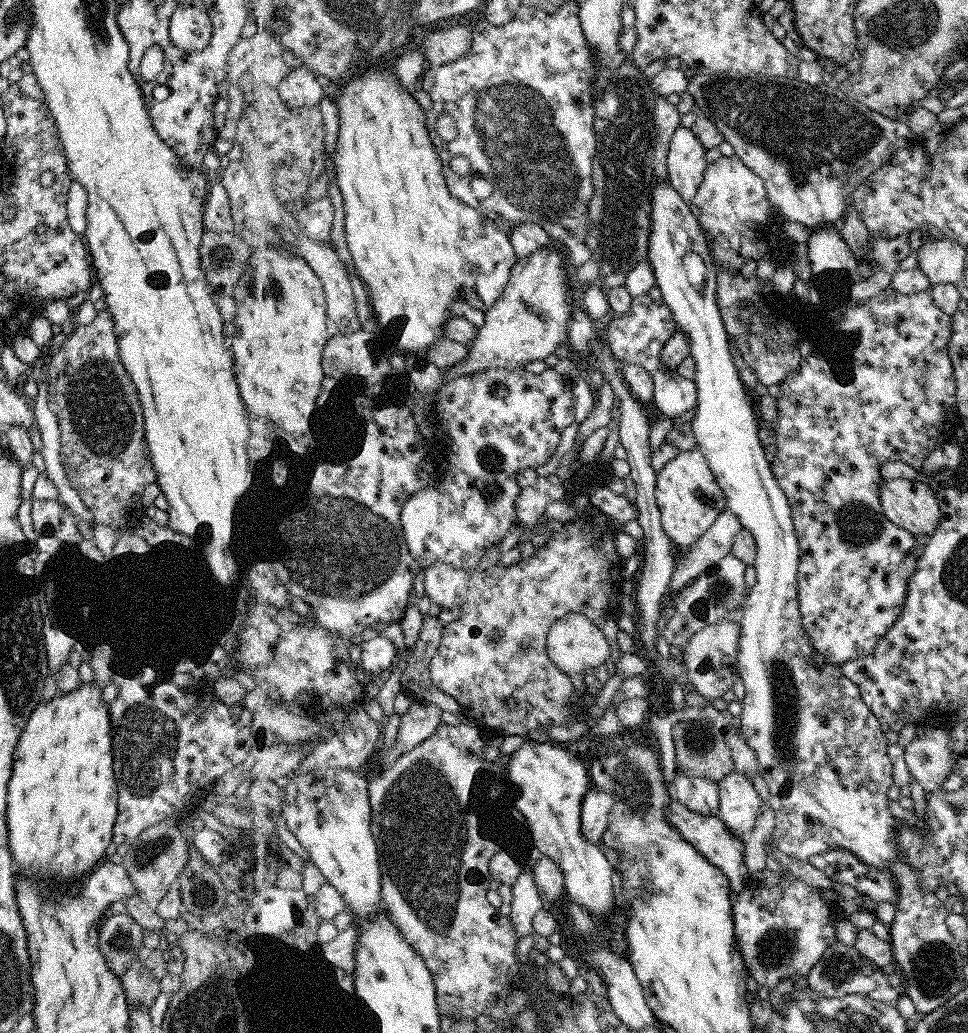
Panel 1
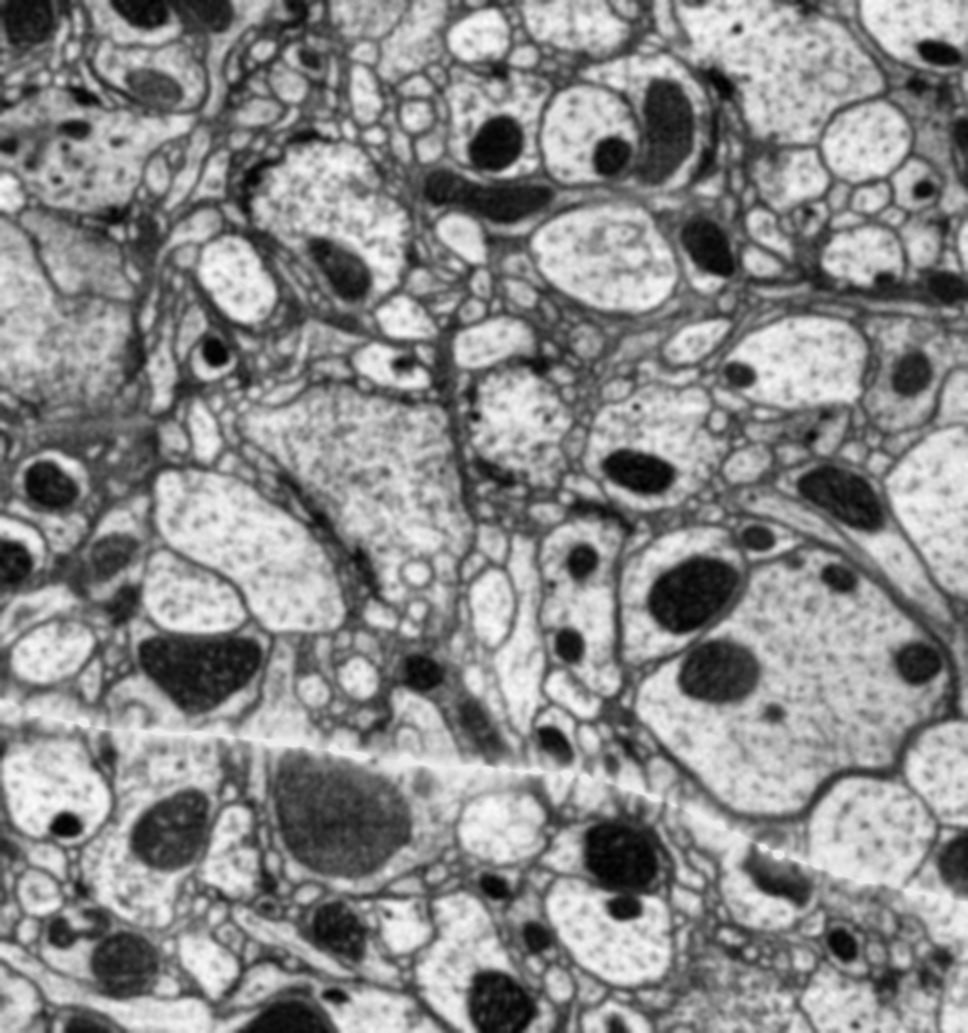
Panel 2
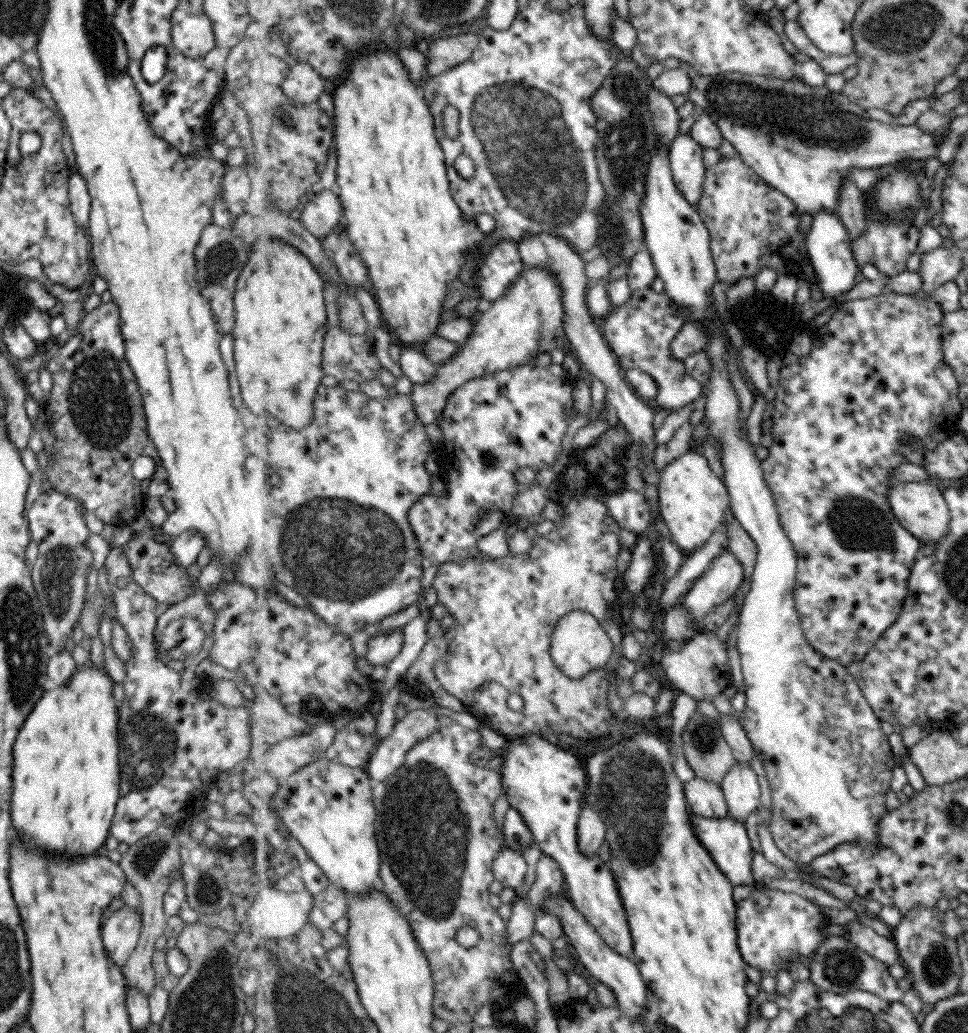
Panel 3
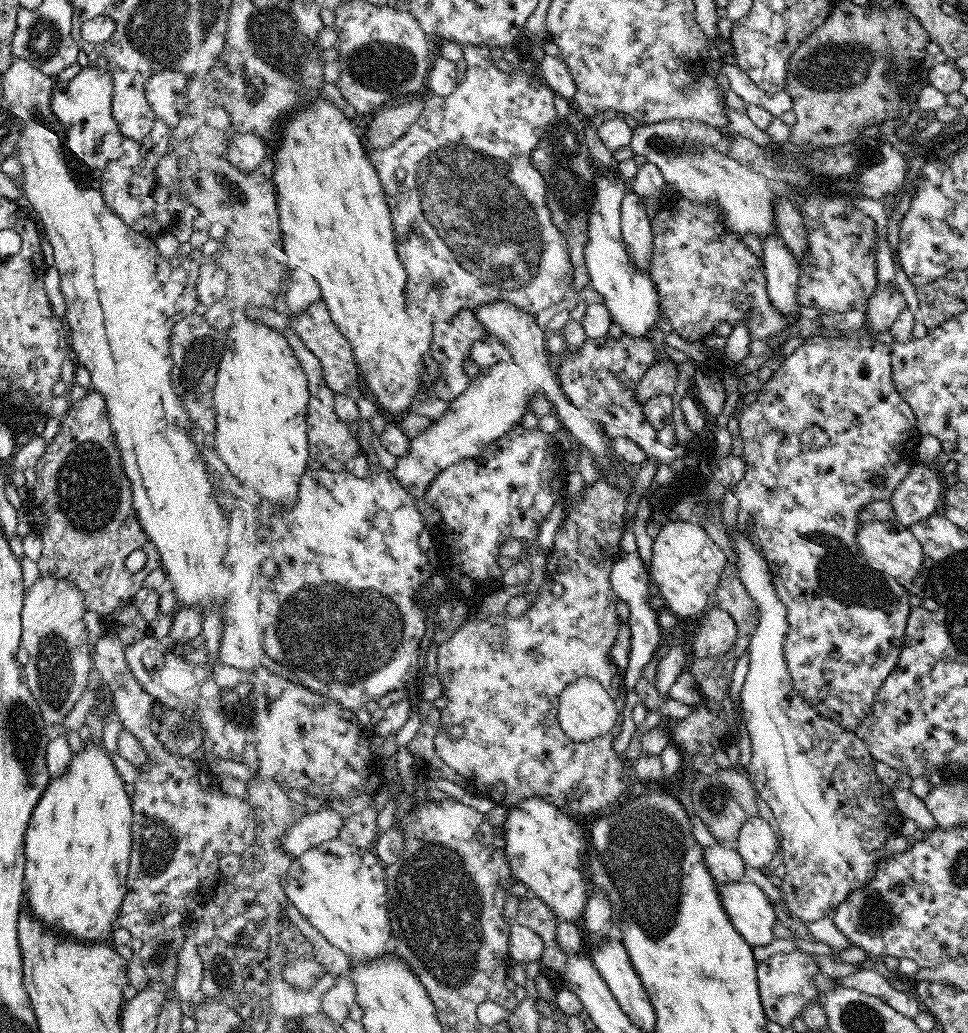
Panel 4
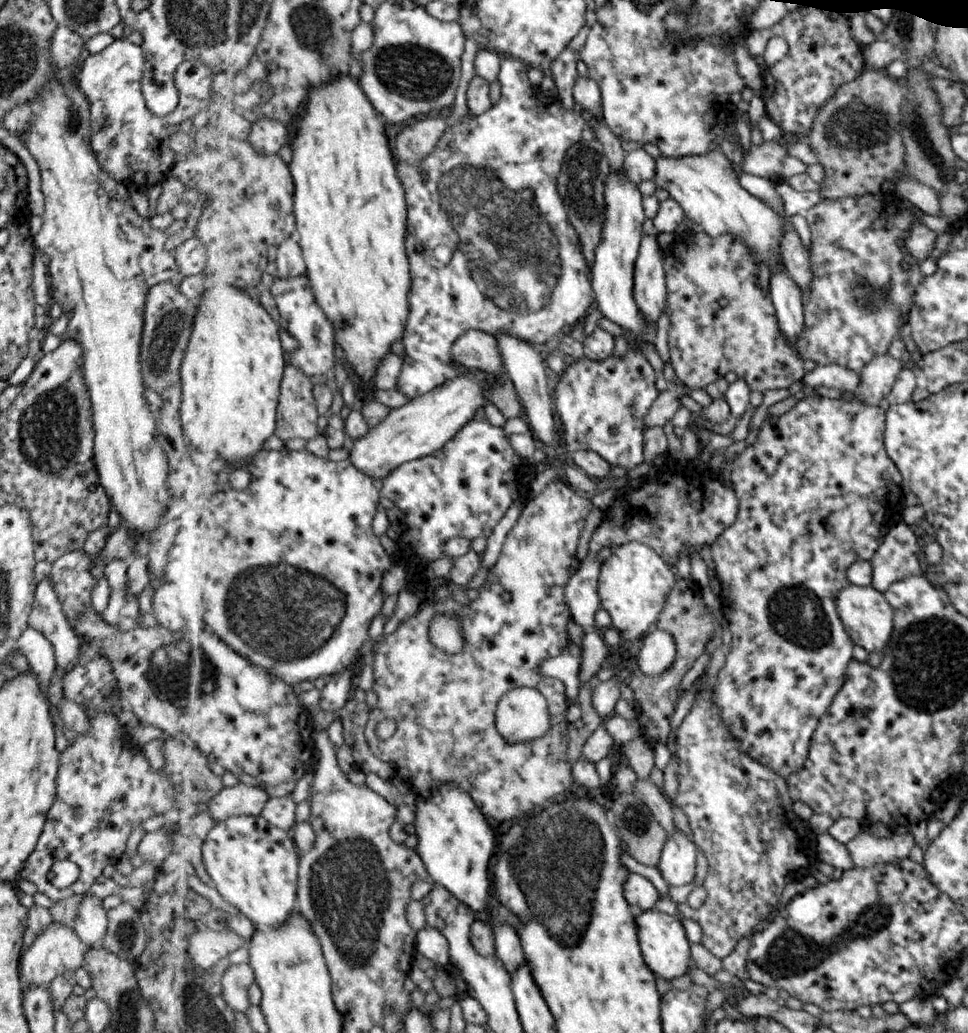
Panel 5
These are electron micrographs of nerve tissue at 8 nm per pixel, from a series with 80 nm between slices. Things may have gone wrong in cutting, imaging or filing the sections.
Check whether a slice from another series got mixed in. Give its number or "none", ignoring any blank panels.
2

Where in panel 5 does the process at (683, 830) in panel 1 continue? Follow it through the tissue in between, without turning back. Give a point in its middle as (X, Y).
(665, 940)

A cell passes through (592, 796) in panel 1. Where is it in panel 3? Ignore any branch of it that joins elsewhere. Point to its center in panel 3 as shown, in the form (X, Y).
(592, 834)

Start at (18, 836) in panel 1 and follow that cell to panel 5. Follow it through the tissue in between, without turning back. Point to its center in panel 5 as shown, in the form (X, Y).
(2, 780)

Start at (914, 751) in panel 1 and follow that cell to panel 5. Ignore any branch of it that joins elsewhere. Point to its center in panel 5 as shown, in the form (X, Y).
(864, 850)

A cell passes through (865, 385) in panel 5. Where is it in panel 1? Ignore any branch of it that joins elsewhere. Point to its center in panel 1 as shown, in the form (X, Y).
(943, 262)

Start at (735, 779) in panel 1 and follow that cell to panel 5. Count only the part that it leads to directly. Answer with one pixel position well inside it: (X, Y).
(679, 864)

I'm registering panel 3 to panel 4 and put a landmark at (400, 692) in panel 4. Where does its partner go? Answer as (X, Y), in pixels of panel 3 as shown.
(401, 612)

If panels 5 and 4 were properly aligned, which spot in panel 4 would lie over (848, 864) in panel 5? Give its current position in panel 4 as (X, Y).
(932, 818)

